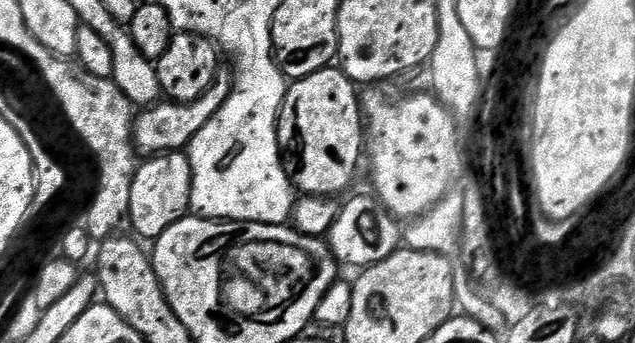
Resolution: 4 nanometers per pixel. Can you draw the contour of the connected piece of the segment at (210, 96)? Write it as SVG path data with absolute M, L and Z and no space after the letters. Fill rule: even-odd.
M219 74L214 85L196 101L191 103L176 103L173 101L159 101L153 106L137 112L134 121L134 146L139 152L143 151L143 156L153 157L161 155L167 151L182 151L189 148L190 143L216 117L216 113L224 105L224 101L230 96L232 79L229 74Z

